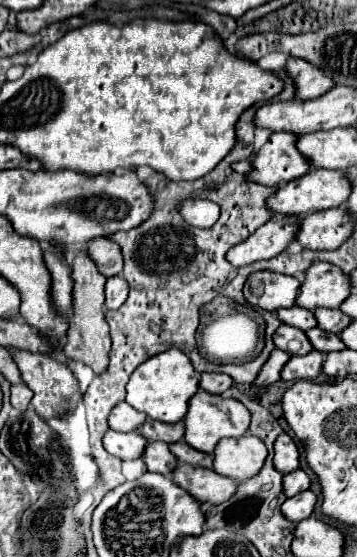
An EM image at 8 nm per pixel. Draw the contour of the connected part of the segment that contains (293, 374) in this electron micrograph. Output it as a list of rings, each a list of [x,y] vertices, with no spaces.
[[[311,350],[305,356],[293,356],[285,364],[281,378],[287,382],[291,382],[291,380],[313,380],[321,374],[323,360],[325,360],[325,354],[321,354],[319,350]]]

